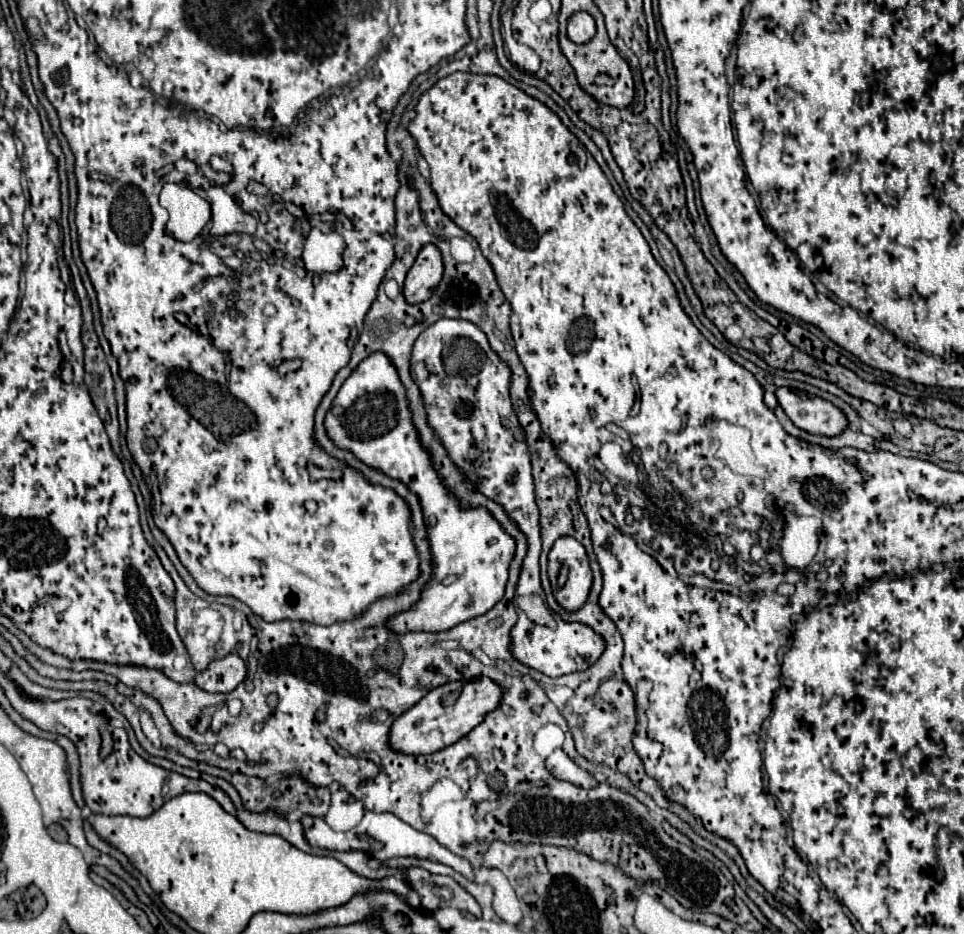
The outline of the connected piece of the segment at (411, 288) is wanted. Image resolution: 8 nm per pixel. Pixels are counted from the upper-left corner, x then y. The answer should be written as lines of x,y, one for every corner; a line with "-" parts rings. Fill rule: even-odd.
426,244
412,268
406,274
404,298
408,304
420,304
432,296
432,290
438,286
444,272
442,254
434,244

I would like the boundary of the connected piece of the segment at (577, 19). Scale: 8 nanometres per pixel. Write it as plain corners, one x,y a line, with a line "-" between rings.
574,12
568,20
568,38
576,44
588,42
596,32
594,18
588,12

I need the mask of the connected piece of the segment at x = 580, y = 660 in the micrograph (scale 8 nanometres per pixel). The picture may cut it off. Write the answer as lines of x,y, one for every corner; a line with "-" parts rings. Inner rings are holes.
518,610
518,622
516,626
510,630
510,652
514,652
514,658
524,664
530,666
546,676
564,676
576,670
586,670
590,668
604,652
604,640
588,626
580,624
580,622
556,622
556,628
548,628
548,626
538,626
536,622
528,620
528,616

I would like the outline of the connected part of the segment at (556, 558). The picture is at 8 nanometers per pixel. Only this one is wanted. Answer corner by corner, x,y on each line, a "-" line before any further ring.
562,536
548,552
548,576
558,604
576,612
588,598
592,586
592,570
586,552
572,536

